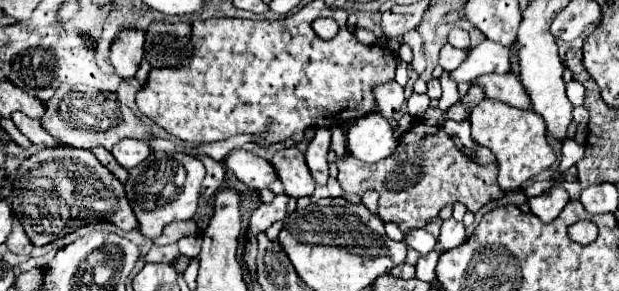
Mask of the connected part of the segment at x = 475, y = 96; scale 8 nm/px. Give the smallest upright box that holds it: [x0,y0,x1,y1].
[461,85,485,107]

